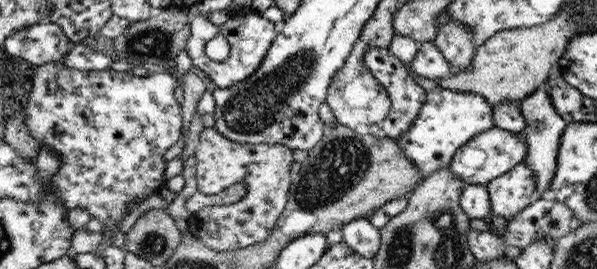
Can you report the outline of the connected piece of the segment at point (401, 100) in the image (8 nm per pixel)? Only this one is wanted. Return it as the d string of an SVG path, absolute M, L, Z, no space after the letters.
M370 46L364 55L364 65L372 72L376 81L385 89L391 101L391 108L388 115L381 121L379 127L382 129L382 135L388 138L399 137L404 133L410 124L417 118L419 109L425 102L426 91L408 74L408 71L398 60L391 54L387 48L377 48Z

